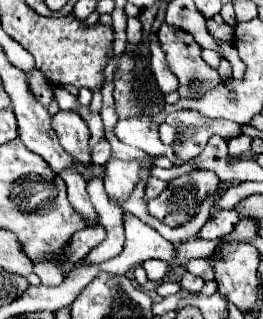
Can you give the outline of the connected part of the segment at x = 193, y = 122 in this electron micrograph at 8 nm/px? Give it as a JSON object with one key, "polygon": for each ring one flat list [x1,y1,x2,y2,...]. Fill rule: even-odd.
{"polygon":[[176,111,166,119,168,125,178,127,178,139,174,141,174,155,180,163,186,163,200,155,212,135,232,137,238,131,238,123,228,119,212,119,196,111]]}

